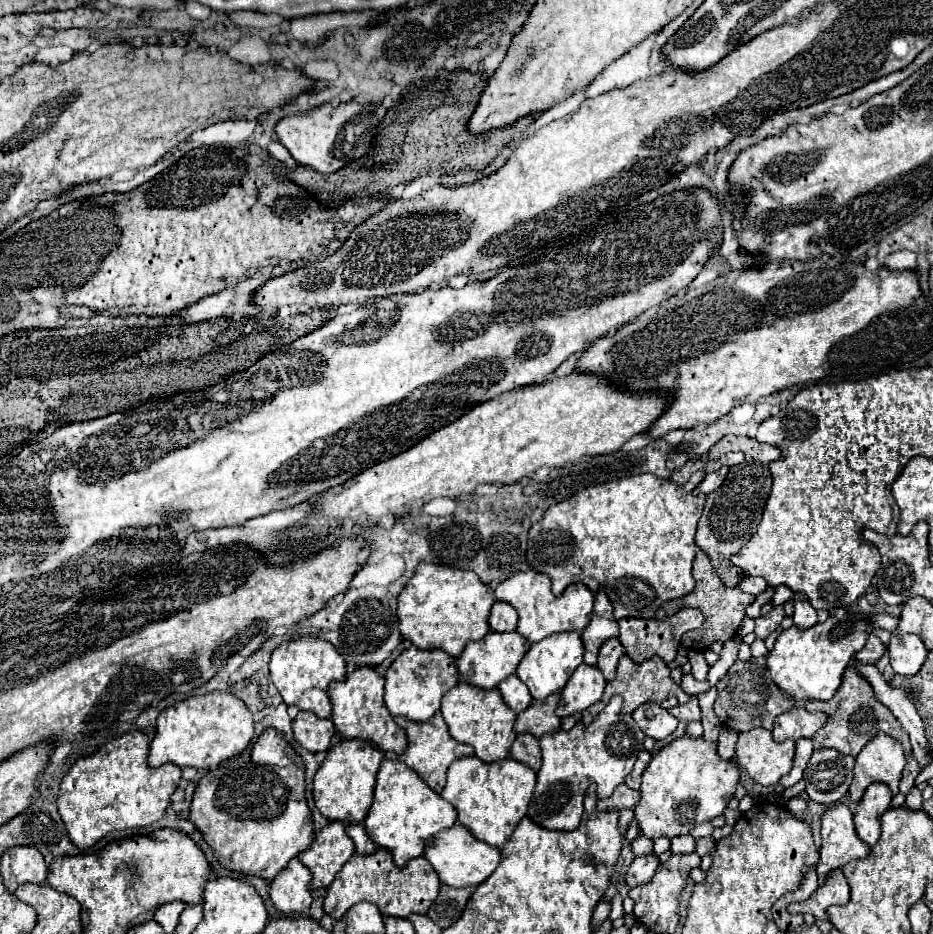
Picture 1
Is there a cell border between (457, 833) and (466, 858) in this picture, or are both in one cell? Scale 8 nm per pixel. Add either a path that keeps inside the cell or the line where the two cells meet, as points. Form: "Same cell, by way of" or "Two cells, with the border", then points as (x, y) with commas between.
Same cell, by way of (458, 846)

